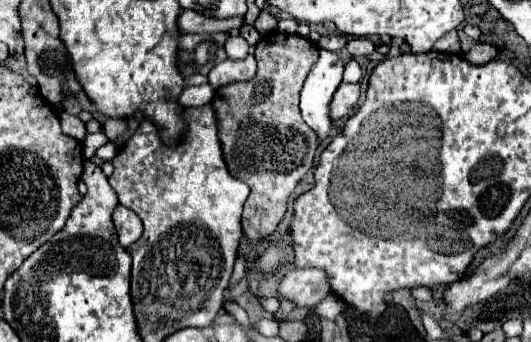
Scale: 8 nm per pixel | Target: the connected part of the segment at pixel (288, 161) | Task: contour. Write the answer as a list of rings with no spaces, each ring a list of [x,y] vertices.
[[[273,32],[273,34],[263,36],[257,42],[255,58],[257,58],[259,70],[253,80],[225,84],[215,90],[215,96],[211,100],[211,106],[217,116],[223,160],[225,160],[231,176],[243,180],[251,188],[251,194],[245,200],[243,218],[241,218],[243,232],[251,240],[251,244],[257,244],[259,240],[265,240],[267,236],[271,236],[275,232],[275,228],[279,226],[279,222],[283,220],[283,214],[287,210],[287,198],[295,190],[297,182],[311,170],[313,158],[315,158],[315,152],[319,146],[315,132],[303,122],[301,112],[299,112],[299,92],[301,92],[301,86],[303,86],[311,66],[319,58],[319,46],[299,34]]]

